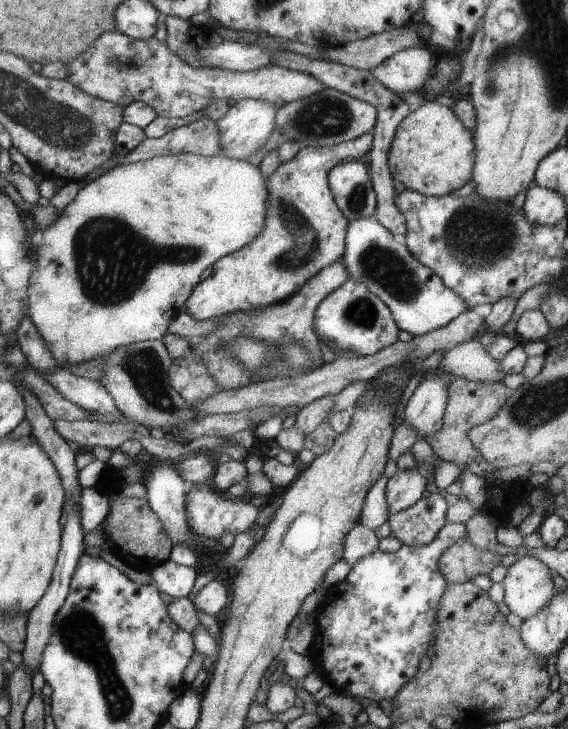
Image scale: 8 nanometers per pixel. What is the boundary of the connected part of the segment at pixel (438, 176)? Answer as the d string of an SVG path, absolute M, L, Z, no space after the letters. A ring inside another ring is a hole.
M427 100L416 110L408 112L397 125L389 145L387 164L391 178L398 187L429 197L440 197L457 191L472 178L474 152L472 133L453 114L449 103Z

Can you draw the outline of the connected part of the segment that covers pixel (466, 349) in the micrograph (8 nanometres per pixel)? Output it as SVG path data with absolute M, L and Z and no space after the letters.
M477 339L468 340L447 349L442 354L438 366L447 370L451 376L467 378L483 384L499 382L504 377L499 370L499 362L485 352L485 348Z

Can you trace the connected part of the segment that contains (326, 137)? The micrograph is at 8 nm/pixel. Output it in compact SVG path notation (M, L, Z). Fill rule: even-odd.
M323 89L311 96L296 99L276 108L274 127L281 132L281 141L300 142L303 147L333 146L370 131L377 120L374 106L335 89Z

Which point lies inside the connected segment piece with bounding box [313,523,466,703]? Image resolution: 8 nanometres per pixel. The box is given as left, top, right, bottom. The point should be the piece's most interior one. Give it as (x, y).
(372, 633)

